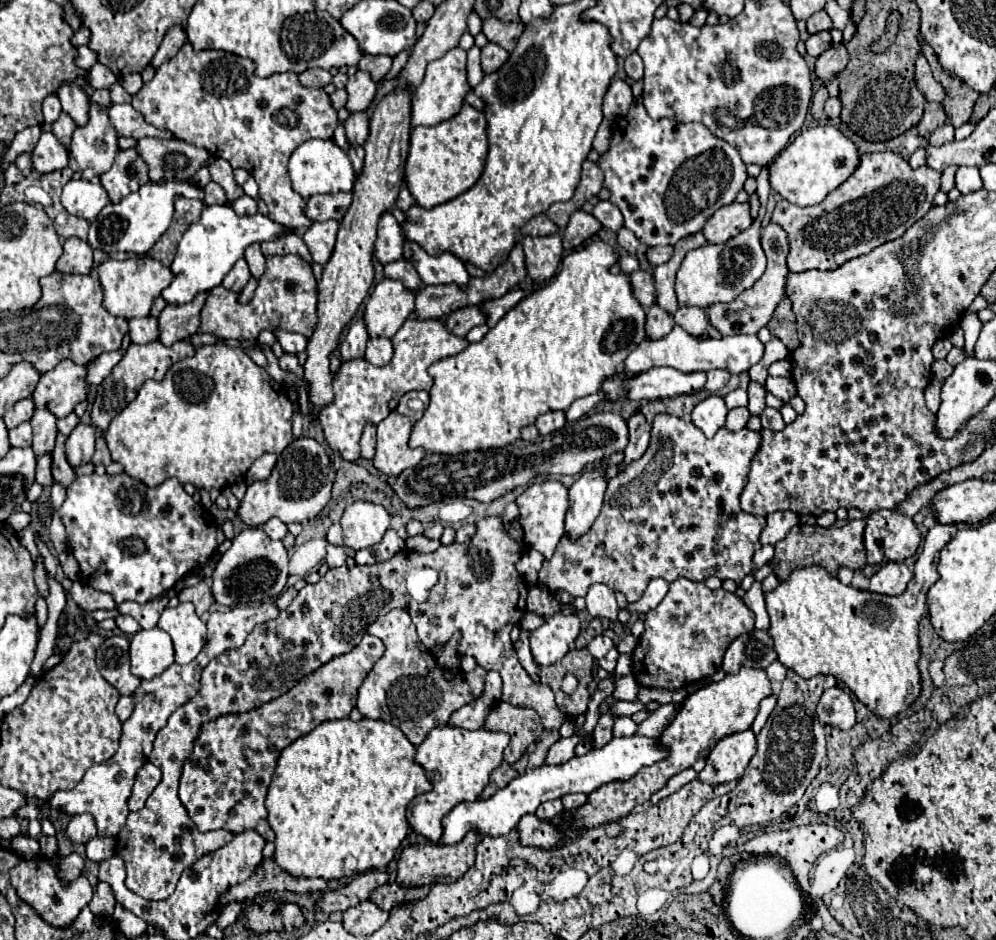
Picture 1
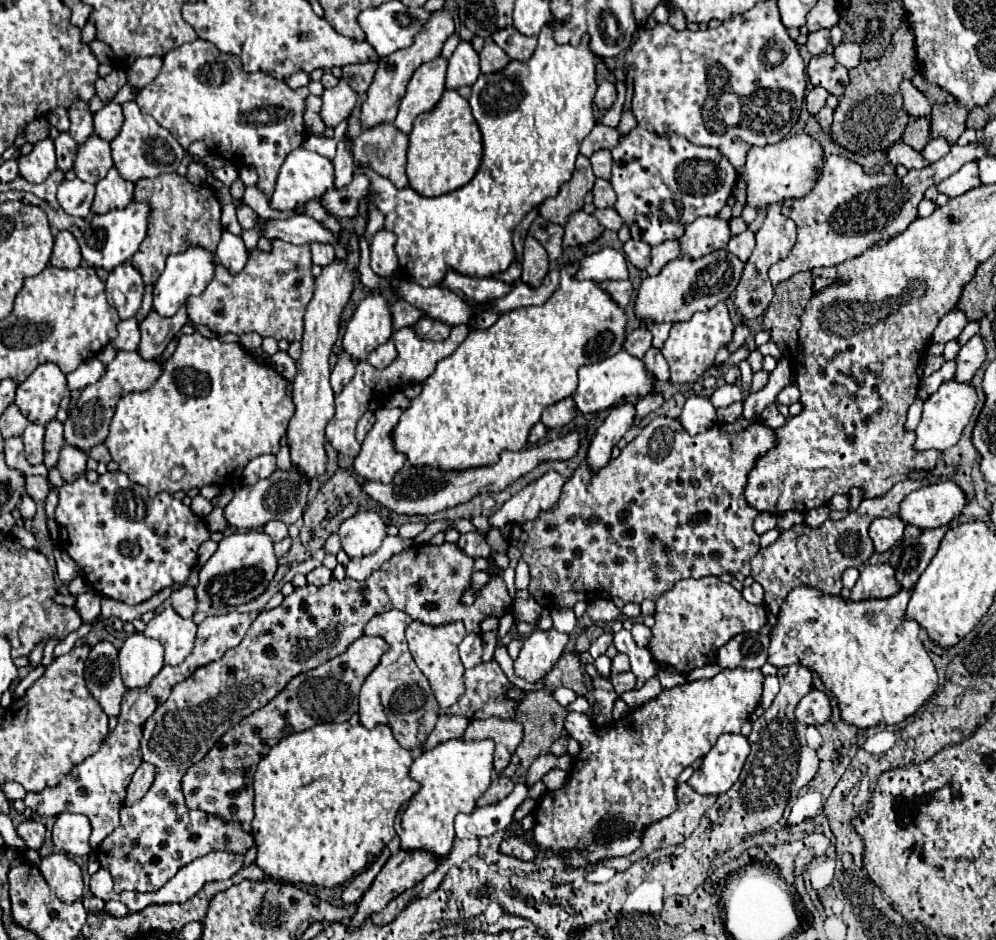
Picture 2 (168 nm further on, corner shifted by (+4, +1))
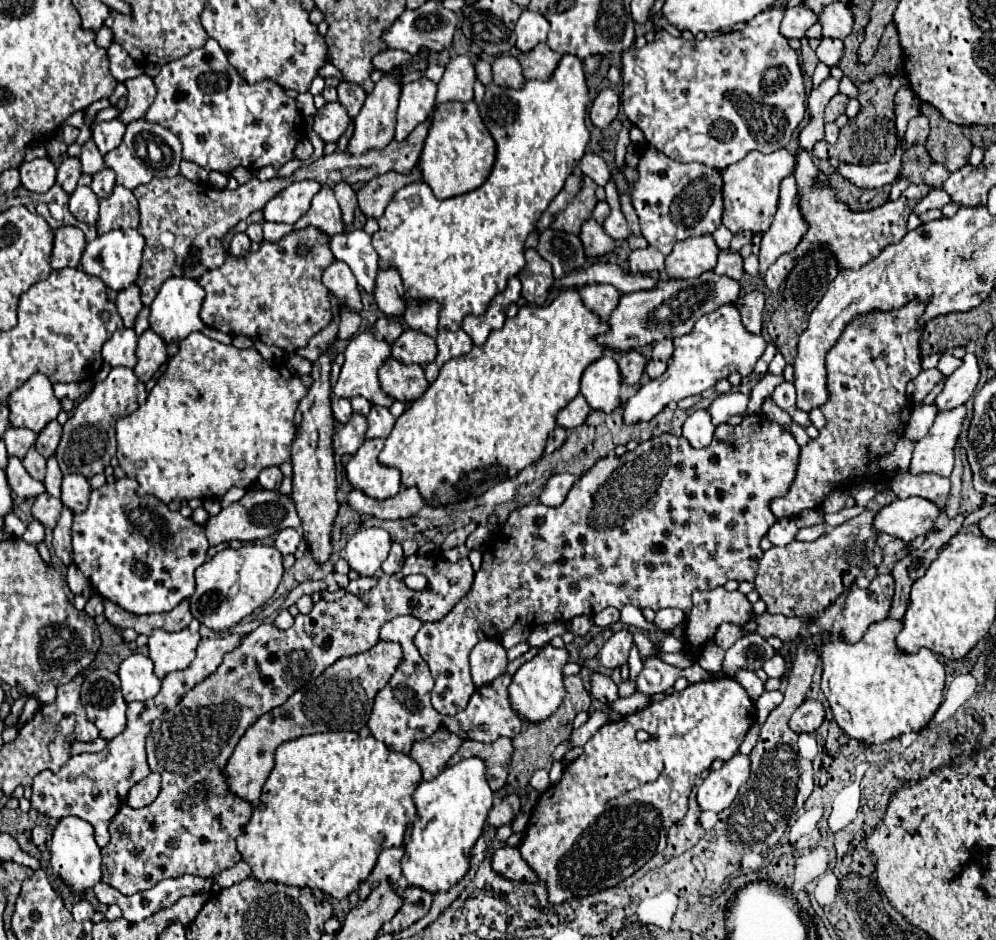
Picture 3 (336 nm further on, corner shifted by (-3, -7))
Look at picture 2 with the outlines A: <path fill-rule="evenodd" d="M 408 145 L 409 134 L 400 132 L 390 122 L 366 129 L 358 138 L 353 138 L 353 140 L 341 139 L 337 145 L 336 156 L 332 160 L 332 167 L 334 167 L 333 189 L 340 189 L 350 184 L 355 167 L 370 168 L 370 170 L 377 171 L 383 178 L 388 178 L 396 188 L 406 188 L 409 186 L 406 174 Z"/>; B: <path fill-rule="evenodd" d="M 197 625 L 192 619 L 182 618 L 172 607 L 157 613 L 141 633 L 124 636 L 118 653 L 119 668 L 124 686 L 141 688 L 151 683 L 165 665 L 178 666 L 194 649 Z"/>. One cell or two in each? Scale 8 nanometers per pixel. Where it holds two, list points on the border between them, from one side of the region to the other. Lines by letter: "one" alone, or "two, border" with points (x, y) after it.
A: two, border (351, 139), (349, 150), (354, 167)
B: two, border (141, 633), (147, 637), (153, 637), (159, 642), (163, 648), (164, 665)

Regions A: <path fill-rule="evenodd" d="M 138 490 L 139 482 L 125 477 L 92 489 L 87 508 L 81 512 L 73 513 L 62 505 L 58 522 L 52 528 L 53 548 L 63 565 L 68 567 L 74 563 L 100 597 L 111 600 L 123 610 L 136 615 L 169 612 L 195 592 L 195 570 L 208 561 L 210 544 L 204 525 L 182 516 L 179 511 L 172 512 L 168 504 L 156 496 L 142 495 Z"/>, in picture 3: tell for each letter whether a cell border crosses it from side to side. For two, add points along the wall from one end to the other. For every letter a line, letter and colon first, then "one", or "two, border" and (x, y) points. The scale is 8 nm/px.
A: two, border (74, 513), (71, 521), (71, 556), (73, 562)

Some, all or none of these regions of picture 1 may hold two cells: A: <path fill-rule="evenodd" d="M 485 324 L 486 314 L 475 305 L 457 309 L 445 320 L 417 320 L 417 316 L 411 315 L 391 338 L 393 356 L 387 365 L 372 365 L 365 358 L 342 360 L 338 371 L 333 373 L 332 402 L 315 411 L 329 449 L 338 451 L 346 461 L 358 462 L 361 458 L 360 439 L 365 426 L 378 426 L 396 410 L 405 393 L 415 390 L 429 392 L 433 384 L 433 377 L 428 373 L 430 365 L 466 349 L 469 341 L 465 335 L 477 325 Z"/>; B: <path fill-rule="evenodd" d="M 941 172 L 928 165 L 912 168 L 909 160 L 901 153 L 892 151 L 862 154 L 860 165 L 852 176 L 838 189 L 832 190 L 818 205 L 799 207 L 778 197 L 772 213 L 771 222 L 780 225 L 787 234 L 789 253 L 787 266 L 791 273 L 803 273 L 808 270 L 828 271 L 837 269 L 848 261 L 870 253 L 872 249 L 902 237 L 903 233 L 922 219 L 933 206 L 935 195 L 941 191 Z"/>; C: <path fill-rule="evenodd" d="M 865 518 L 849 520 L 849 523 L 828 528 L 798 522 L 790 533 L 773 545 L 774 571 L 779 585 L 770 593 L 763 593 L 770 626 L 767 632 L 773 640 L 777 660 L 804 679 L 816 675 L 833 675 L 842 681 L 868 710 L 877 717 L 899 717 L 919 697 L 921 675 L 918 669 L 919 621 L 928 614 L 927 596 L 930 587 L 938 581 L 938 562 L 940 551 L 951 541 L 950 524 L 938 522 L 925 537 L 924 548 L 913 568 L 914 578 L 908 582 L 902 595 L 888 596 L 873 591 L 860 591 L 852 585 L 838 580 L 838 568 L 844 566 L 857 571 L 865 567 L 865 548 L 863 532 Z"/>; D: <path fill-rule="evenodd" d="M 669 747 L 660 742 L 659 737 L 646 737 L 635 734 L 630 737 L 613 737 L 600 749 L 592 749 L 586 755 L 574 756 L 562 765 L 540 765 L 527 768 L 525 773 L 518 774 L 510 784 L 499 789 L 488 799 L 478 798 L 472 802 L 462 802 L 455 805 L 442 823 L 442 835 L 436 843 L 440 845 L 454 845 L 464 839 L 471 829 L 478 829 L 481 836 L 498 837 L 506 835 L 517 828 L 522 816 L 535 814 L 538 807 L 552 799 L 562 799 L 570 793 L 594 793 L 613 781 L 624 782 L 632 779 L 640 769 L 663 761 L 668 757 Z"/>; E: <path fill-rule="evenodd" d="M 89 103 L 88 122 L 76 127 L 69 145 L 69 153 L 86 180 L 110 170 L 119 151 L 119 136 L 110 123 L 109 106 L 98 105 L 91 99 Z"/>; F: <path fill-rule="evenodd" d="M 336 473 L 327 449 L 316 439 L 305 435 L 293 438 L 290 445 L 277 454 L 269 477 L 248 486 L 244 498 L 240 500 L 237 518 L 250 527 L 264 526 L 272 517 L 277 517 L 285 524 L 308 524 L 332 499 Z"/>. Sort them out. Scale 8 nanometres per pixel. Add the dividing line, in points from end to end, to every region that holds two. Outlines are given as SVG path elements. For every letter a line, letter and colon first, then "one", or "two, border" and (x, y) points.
A: two, border (445, 320), (445, 326), (450, 331), (464, 337)
B: one
C: two, border (836, 576), (832, 575), (820, 564), (809, 564), (794, 569), (779, 581)
D: one
E: one
F: one

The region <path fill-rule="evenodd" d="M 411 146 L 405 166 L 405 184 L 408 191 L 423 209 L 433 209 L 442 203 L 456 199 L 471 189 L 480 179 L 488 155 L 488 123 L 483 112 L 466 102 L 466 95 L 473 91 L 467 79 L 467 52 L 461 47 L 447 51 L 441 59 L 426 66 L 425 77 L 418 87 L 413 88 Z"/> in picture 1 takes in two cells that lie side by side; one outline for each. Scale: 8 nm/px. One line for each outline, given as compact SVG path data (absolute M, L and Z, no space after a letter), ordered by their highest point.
M461 47L447 51L441 59L431 61L426 66L425 77L418 87L413 88L411 127L436 125L452 119L460 113L466 95L473 91L467 79L467 52Z
M464 102L462 110L452 119L446 119L436 125L417 126L411 131L411 146L405 166L405 184L408 191L423 209L433 209L442 203L456 199L458 195L471 189L480 179L488 155L488 123L483 112Z

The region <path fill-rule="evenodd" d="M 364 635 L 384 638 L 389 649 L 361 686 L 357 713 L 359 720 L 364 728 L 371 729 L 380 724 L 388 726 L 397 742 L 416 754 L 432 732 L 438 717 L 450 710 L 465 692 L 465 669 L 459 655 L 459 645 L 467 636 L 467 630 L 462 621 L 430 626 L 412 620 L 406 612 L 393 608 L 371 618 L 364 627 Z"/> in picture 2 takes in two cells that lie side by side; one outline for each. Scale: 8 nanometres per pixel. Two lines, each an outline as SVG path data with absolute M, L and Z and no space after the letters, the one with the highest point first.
M393 608L374 616L364 627L364 635L384 638L389 649L361 686L357 714L364 728L371 729L384 724L390 728L401 746L416 754L432 732L438 717L447 711L437 704L428 679L410 653L405 631L412 621L412 617L406 612Z
M413 620L406 627L405 638L414 662L428 679L437 704L446 711L450 710L465 692L465 669L459 655L459 645L466 636L467 630L462 621L430 626Z

